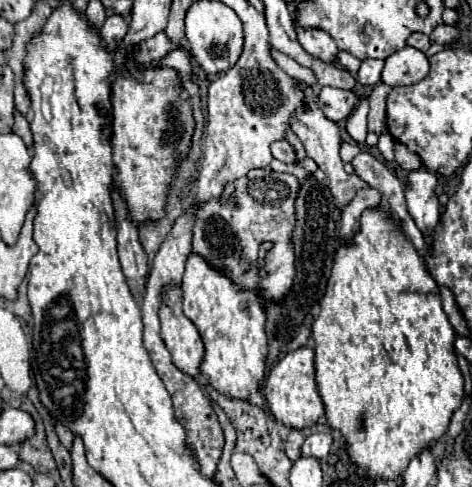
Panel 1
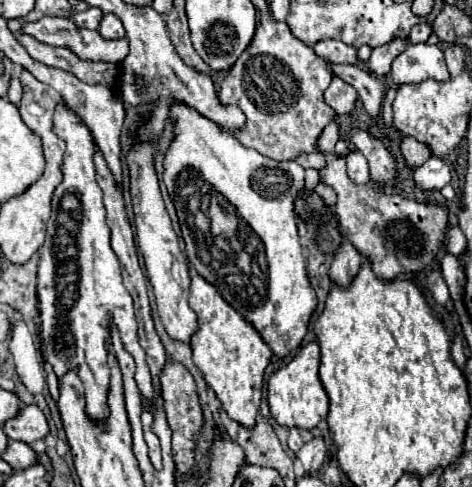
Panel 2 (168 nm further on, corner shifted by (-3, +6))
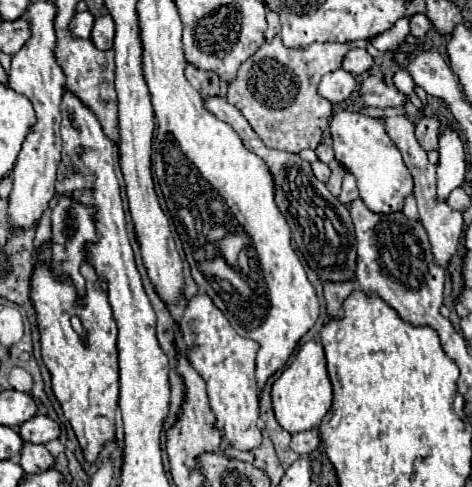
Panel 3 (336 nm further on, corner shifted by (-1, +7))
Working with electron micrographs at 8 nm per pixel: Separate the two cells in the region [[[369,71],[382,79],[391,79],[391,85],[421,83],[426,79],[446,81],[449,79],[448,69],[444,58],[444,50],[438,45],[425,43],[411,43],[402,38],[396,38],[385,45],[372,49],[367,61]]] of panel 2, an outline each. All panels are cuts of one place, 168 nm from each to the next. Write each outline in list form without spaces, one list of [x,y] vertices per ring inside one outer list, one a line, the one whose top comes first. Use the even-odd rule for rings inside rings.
[[[396,38],[385,45],[372,49],[370,59],[366,61],[371,74],[387,79],[392,61],[407,48],[407,44],[408,40]]]
[[[408,42],[407,48],[395,57],[391,63],[391,85],[421,83],[426,79],[446,81],[449,79],[448,69],[444,58],[444,50],[438,45]]]

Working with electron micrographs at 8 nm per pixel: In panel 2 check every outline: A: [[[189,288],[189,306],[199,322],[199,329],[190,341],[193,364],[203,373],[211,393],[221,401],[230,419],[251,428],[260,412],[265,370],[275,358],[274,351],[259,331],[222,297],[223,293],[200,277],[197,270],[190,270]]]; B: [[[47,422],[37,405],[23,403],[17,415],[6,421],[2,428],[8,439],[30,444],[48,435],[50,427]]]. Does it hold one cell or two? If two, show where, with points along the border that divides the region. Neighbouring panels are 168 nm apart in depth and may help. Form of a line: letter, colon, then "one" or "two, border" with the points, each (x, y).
A: one
B: one

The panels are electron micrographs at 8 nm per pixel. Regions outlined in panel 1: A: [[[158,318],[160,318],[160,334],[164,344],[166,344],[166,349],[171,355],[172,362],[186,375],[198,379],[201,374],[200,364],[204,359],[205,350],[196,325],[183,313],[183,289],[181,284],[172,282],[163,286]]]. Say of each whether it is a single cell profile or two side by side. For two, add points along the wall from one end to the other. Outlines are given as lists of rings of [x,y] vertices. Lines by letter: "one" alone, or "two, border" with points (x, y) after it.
A: one

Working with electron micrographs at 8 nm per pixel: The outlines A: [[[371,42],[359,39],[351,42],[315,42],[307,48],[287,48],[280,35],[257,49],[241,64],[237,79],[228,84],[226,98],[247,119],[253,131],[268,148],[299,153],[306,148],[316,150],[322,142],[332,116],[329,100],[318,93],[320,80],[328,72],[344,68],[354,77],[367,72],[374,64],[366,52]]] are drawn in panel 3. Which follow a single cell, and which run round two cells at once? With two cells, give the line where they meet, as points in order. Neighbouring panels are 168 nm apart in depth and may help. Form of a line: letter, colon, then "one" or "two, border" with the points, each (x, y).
A: two, border (365, 49), (353, 47), (344, 56), (341, 62), (342, 67)

